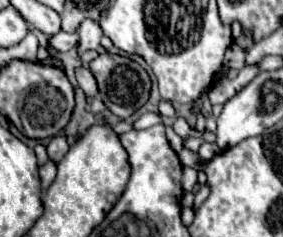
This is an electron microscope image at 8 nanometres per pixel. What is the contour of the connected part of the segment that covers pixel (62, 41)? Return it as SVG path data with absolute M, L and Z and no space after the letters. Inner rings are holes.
M59 31L57 35L51 37L51 45L53 45L53 49L57 49L57 51L69 51L69 49L77 47L77 43L79 43L77 33L65 33L65 31Z

